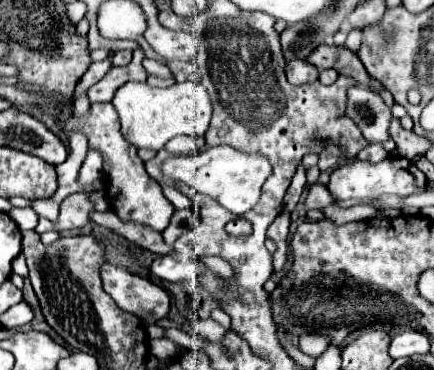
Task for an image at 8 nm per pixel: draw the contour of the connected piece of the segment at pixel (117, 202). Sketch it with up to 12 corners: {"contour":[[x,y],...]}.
{"contour":[[110,102],[70,118],[104,156],[110,208],[164,232],[174,206],[120,134]]}

